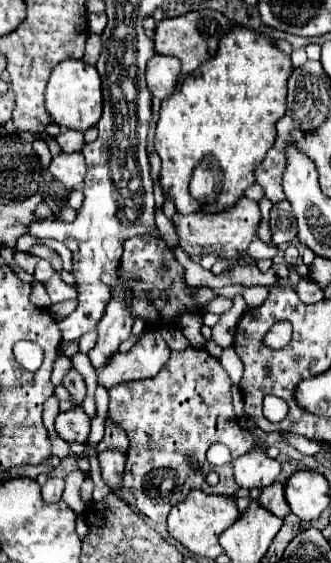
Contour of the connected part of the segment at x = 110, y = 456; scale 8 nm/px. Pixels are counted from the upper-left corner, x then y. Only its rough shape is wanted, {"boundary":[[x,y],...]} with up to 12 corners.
{"boundary":[[117,450],[99,454],[103,482],[113,492],[123,482],[125,454]]}

